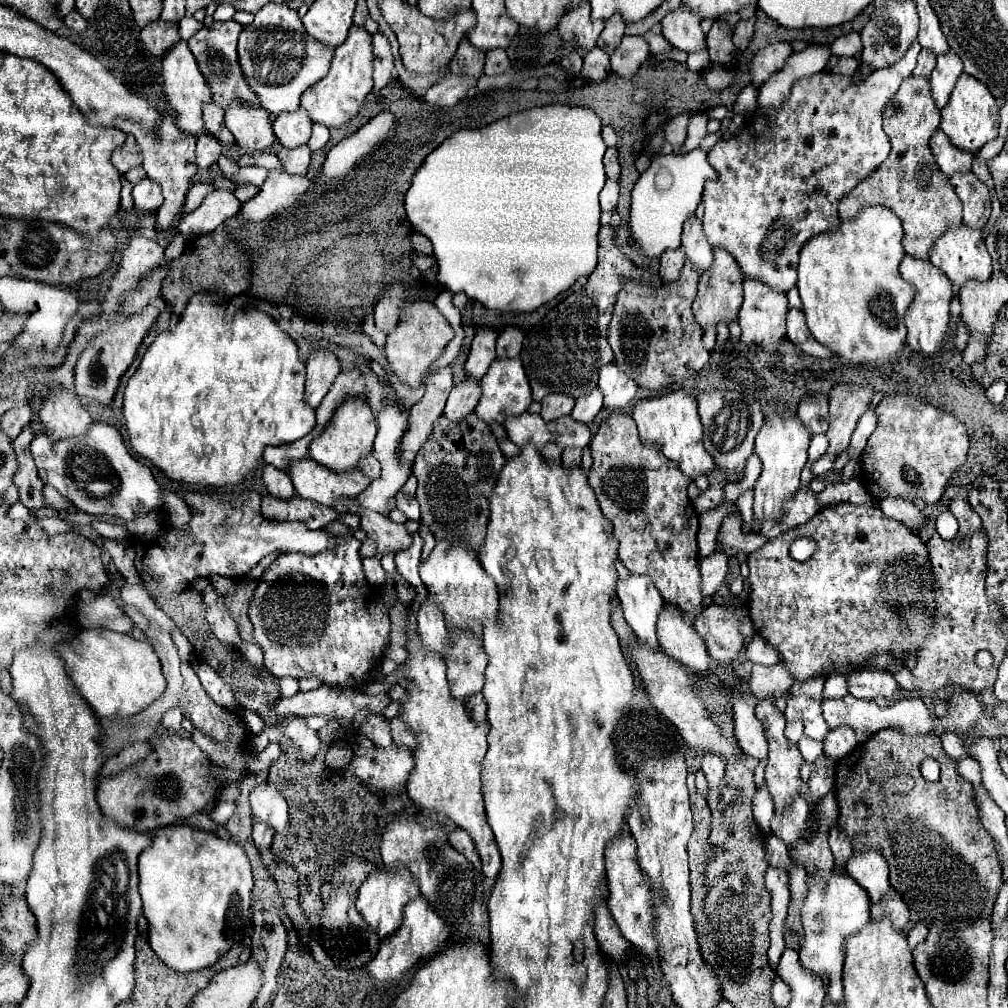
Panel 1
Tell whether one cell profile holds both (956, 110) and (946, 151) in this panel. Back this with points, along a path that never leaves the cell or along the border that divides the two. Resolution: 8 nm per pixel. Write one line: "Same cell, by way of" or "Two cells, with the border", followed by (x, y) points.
Two cells, with the border (939, 129), (951, 140), (953, 145), (974, 154)

